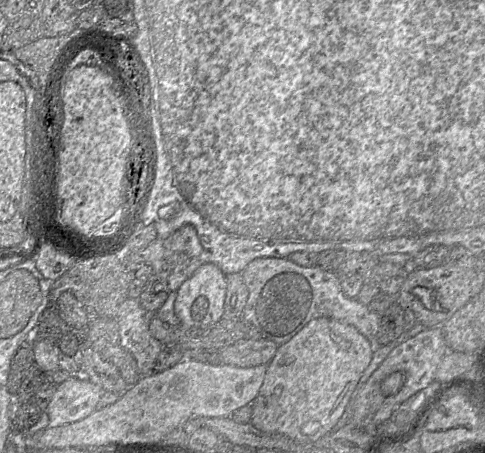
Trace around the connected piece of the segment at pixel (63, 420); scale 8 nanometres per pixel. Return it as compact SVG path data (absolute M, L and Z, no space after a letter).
M71 375L56 386L45 409L49 426L57 427L91 414L102 396L103 390L83 376Z

